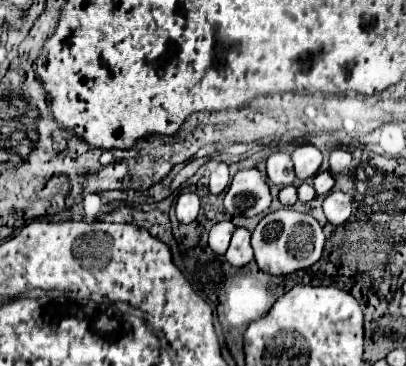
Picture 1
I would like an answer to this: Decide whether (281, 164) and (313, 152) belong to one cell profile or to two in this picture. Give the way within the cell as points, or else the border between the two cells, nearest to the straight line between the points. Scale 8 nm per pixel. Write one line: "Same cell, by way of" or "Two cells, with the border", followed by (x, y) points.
Two cells, with the border (290, 152), (294, 172), (296, 175), (296, 183)

